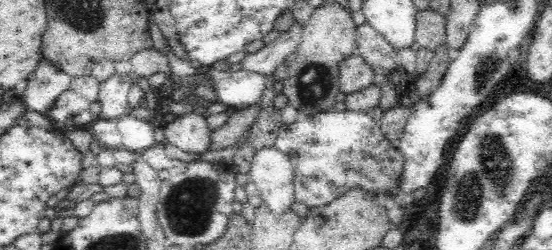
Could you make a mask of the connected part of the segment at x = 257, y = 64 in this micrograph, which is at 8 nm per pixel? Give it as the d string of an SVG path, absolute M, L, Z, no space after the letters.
M294 21L294 25L280 33L273 42L266 44L255 53L247 53L241 62L242 68L262 75L271 75L278 65L287 63L287 57L295 51L301 40L304 25Z

